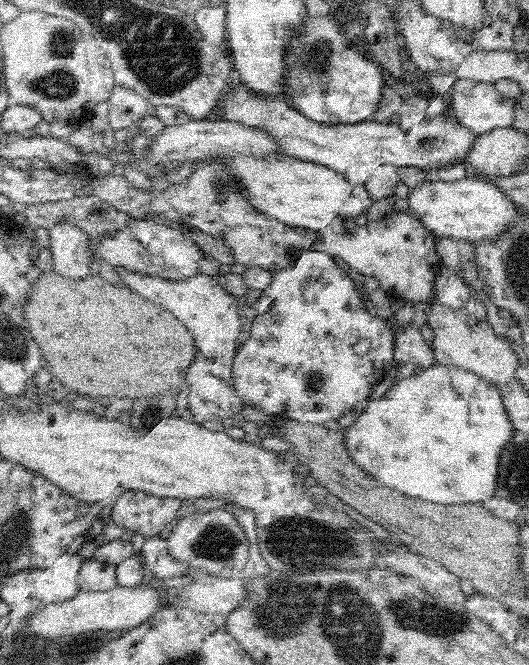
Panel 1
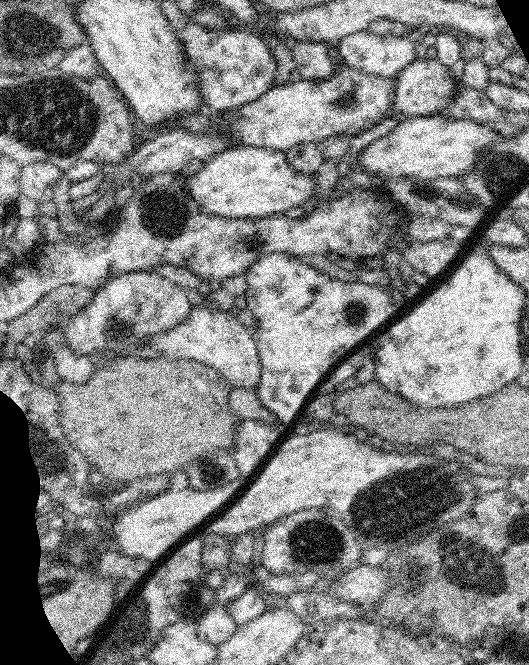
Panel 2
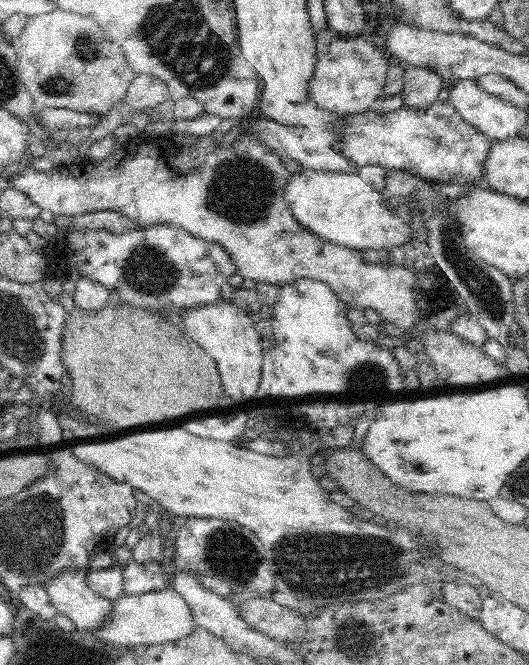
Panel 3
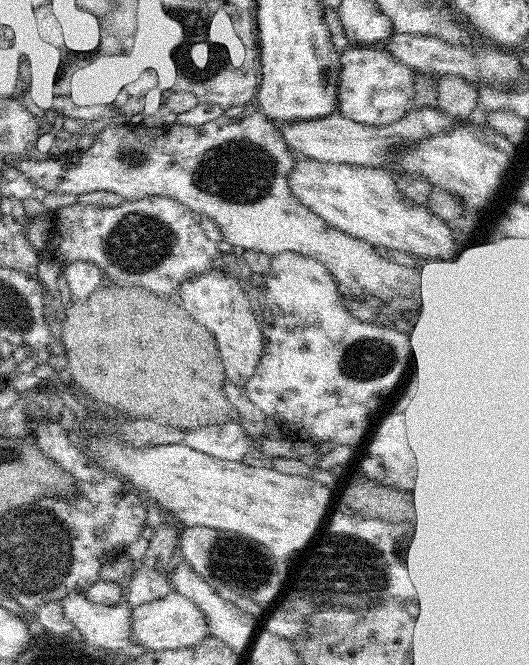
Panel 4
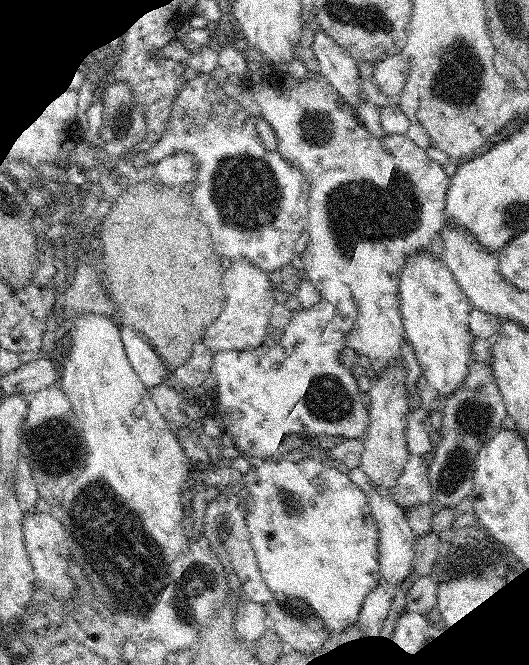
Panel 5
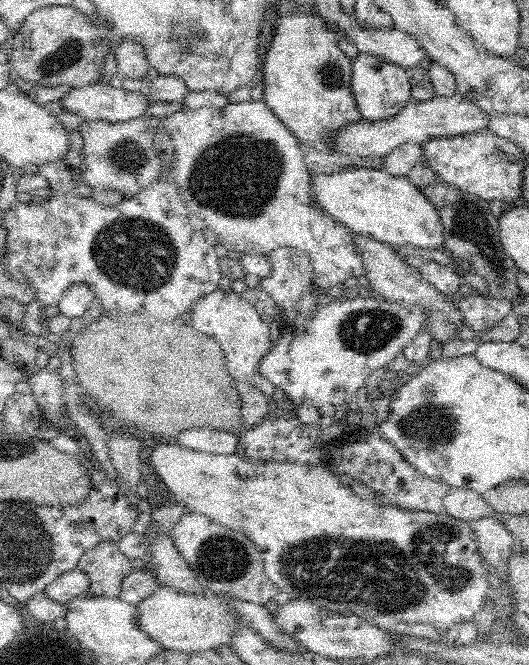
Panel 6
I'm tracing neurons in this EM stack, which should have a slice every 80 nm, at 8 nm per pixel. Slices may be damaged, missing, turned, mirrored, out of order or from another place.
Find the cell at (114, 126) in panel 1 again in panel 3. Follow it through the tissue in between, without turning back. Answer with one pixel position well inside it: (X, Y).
(146, 93)

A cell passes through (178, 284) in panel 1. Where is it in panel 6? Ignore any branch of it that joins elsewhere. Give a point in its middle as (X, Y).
(245, 339)

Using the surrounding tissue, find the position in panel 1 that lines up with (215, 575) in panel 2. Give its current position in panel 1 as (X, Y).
(122, 528)

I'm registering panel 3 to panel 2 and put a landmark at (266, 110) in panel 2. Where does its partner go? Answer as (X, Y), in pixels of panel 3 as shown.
(350, 123)

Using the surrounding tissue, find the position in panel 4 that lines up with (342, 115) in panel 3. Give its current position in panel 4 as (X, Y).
(363, 125)

